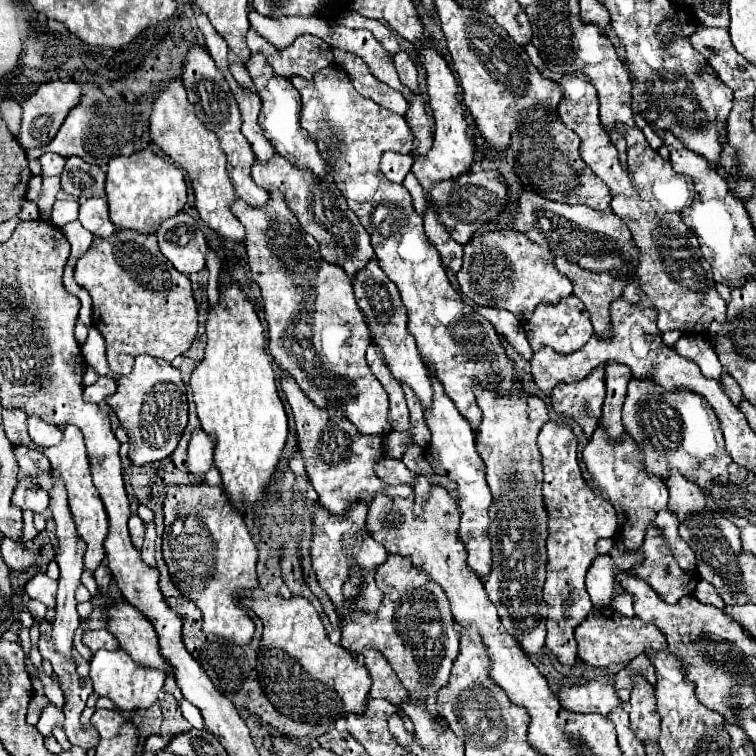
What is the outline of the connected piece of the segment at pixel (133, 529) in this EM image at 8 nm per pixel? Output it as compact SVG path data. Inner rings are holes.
M133 514L129 518L129 532L131 532L131 540L133 546L143 546L143 536L145 536L145 526L141 522L141 518L137 514Z

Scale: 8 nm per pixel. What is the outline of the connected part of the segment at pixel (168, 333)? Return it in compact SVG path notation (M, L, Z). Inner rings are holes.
M117 230L109 238L93 238L91 248L75 264L75 282L93 298L93 326L107 342L107 362L115 374L129 374L135 356L139 354L149 354L171 362L191 348L191 342L197 334L197 304L191 292L191 282L159 252L155 234Z

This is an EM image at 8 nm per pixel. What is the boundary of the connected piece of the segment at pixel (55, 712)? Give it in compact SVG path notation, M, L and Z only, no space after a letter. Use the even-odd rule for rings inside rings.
M49 704L49 706L43 708L43 714L41 714L39 724L37 724L37 730L39 730L43 736L51 736L51 730L53 730L55 724L63 726L63 710L59 710L59 708L55 708L53 704Z

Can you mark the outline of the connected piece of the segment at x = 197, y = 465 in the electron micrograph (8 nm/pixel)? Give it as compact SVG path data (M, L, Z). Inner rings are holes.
M195 428L191 434L187 462L195 476L205 476L213 466L213 436L209 436L203 428Z

